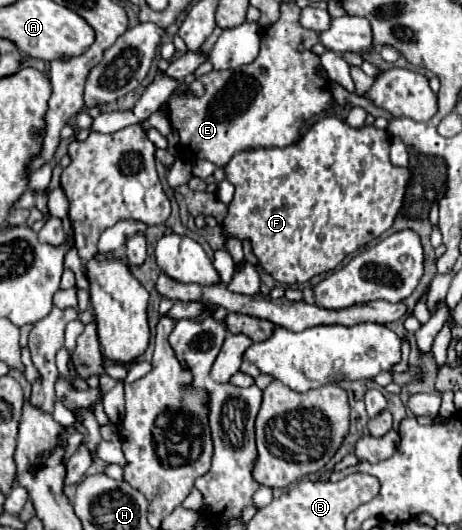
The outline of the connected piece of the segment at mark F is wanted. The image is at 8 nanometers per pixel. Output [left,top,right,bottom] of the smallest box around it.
[224,117,412,285]

